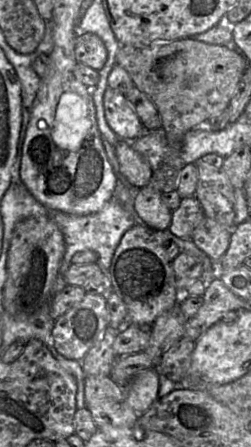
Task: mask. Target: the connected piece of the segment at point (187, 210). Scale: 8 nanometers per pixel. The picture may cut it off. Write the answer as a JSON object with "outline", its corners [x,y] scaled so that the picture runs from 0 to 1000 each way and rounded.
{"outline":[[[777,438],[725,443],[705,468],[685,472],[673,517],[725,535],[757,535],[773,512],[817,488],[813,472]]]}

